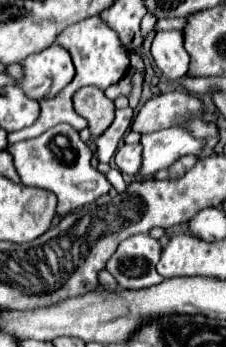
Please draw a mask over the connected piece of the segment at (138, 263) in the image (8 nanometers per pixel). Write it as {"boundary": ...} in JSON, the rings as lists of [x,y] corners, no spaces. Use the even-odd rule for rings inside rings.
{"boundary":[[[137,234],[119,244],[115,254],[107,262],[107,270],[115,276],[115,280],[119,282],[121,288],[127,288],[127,290],[149,288],[163,280],[155,270],[155,264],[159,262],[159,254],[161,254],[161,244],[155,238],[151,238],[149,234]]]}

